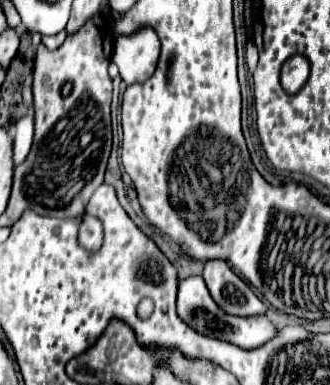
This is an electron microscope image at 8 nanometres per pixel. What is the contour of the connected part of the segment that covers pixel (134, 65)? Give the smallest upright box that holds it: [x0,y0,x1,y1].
[112,28,160,84]

